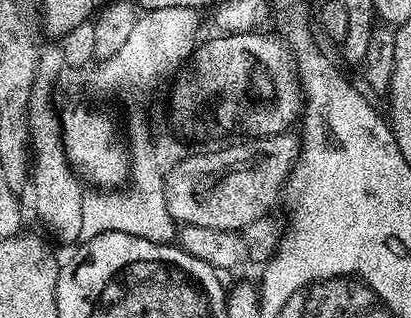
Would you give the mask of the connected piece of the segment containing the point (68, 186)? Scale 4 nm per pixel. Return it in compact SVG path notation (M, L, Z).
M59 46L48 49L43 48L39 57L38 75L36 83L30 95L29 101L29 129L32 146L32 172L30 175L30 191L34 193L34 209L45 227L62 243L77 244L80 241L80 232L83 222L83 199L85 197L84 187L78 175L73 170L66 157L65 145L62 142L61 120L58 111L55 111L52 103L52 83L60 71L63 72L63 51Z

